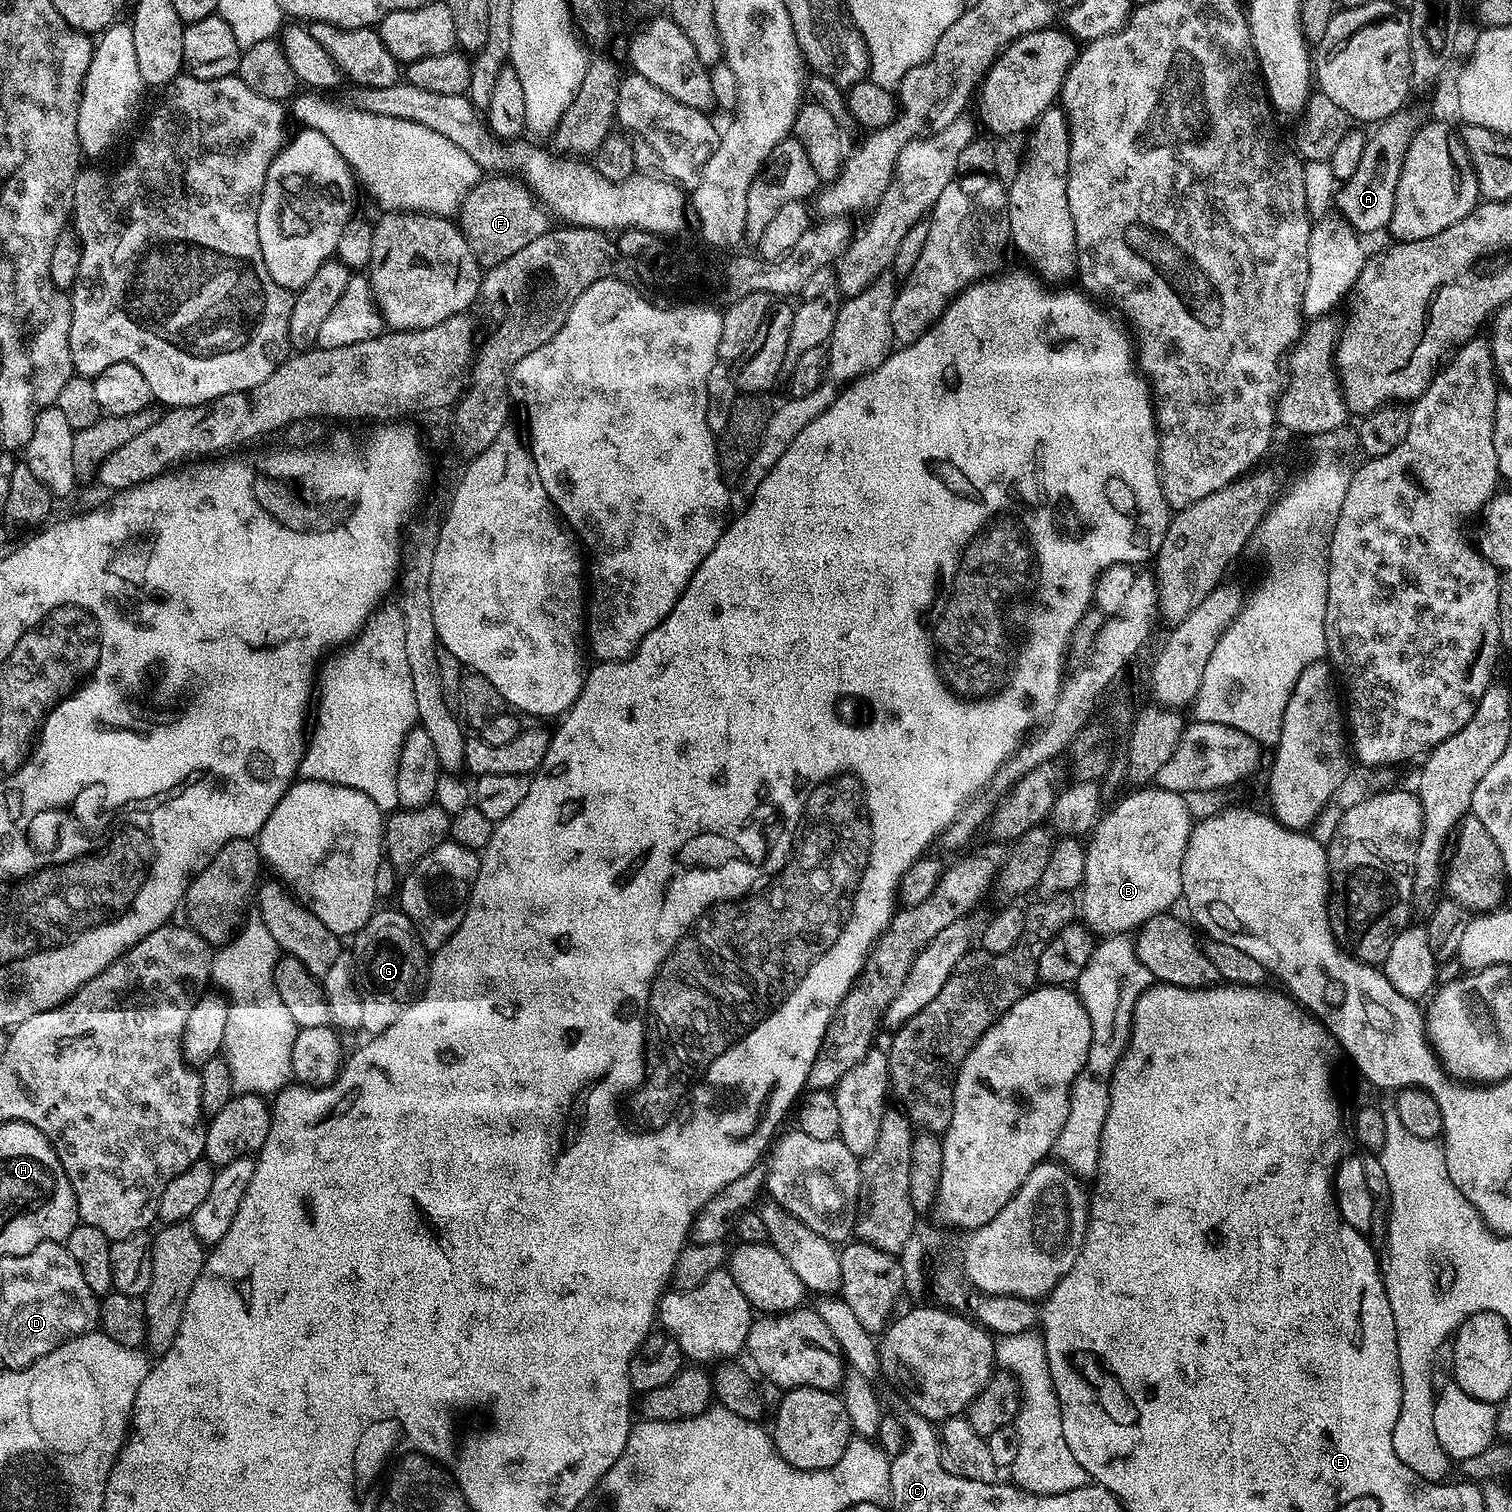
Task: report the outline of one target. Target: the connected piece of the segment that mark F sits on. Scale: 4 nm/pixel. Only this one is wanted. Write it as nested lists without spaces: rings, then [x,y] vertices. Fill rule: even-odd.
[[[508,176],[485,177],[464,200],[464,222],[461,222],[460,229],[484,268],[497,265],[511,254],[516,254],[522,250],[522,238],[524,245],[528,246],[535,238],[548,232],[552,224],[545,209],[538,210],[532,205],[534,198],[528,186],[521,181],[518,183],[510,179],[512,178]]]

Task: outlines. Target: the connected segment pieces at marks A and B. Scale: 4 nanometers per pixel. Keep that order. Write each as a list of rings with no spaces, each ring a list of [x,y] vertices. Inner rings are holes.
[[[1400,118],[1383,121],[1376,130],[1377,132],[1373,136],[1369,135],[1365,139],[1362,158],[1358,162],[1358,170],[1354,170],[1352,177],[1339,185],[1334,201],[1338,212],[1340,208],[1341,213],[1339,212],[1339,215],[1342,217],[1344,223],[1356,234],[1380,231],[1383,233],[1387,229],[1390,218],[1394,214],[1394,198],[1398,190],[1398,178],[1402,174],[1404,159],[1408,154],[1406,134],[1404,138],[1404,124],[1400,121]]]
[[[1157,786],[1137,788],[1140,788],[1137,792],[1121,795],[1101,815],[1086,840],[1086,874],[1078,908],[1082,916],[1084,912],[1083,923],[1101,937],[1128,934],[1139,929],[1158,913],[1168,912],[1171,904],[1182,896],[1182,862],[1194,823],[1194,816],[1188,813],[1187,799]]]

